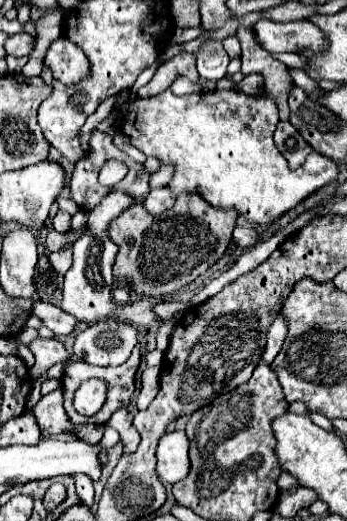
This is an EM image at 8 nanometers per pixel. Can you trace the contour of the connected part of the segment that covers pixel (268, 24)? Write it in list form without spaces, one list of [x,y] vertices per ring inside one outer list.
[[[259,20],[253,24],[253,34],[257,34],[257,42],[265,46],[271,54],[279,52],[295,52],[299,48],[311,50],[325,50],[325,34],[317,30],[315,24],[309,20],[295,20],[295,22],[273,22],[273,20]]]

